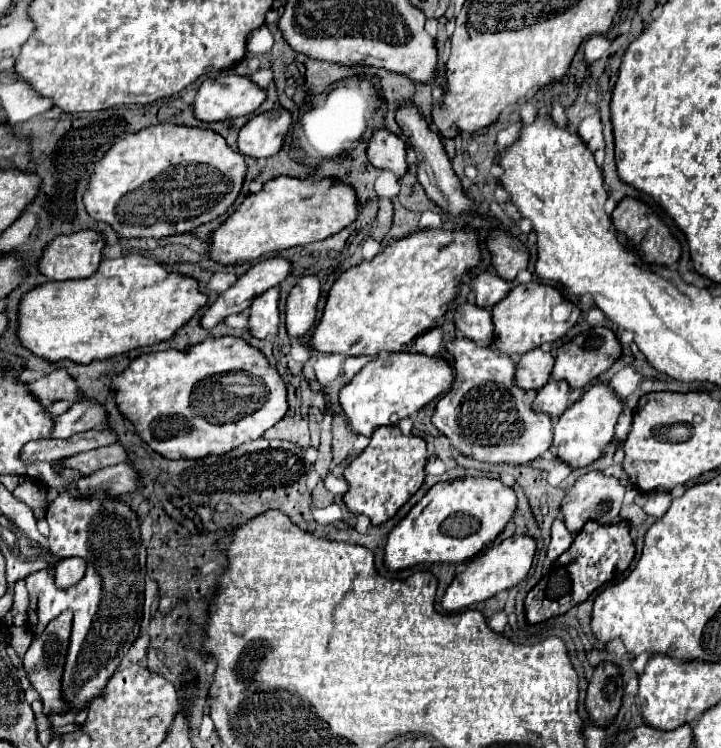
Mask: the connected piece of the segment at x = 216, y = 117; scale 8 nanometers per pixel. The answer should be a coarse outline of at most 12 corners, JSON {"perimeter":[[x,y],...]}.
{"perimeter":[[219,73],[193,99],[195,119],[225,121],[265,101],[247,77]]}

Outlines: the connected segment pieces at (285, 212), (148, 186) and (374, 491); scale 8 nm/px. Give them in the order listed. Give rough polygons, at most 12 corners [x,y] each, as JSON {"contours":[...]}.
{"contours":[[[277,177],[215,229],[209,257],[255,261],[351,225],[337,179]],[[159,123],[95,165],[85,209],[119,239],[221,217],[243,155]],[[377,427],[343,473],[345,507],[389,521],[423,485],[427,445]]]}

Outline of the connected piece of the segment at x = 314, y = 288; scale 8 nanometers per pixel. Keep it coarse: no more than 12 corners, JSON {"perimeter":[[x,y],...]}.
{"perimeter":[[317,275],[291,289],[285,313],[289,337],[305,335],[319,301]]}

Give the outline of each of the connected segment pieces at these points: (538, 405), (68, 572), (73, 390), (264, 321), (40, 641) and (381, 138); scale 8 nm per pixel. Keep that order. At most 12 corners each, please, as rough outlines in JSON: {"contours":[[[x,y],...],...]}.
{"contours":[[[551,379],[537,391],[533,409],[559,419],[567,409],[569,385]],[[85,559],[55,565],[57,587],[73,587],[85,575]],[[65,369],[27,385],[29,393],[49,407],[65,399],[77,403],[79,389]],[[279,289],[259,295],[249,309],[249,333],[257,339],[279,327]],[[73,611],[61,613],[25,653],[45,713],[65,709],[61,673]],[[375,129],[367,155],[397,177],[407,171],[405,141]]]}

